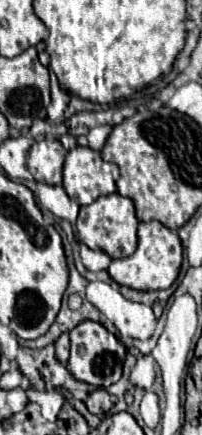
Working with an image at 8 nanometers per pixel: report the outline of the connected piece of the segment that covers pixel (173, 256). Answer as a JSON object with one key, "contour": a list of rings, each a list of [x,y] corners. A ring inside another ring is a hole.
{"contour":[[[141,221],[135,253],[123,259],[113,259],[109,265],[109,275],[119,285],[137,291],[157,291],[157,289],[167,289],[177,279],[181,261],[183,261],[183,251],[181,251],[179,235],[167,229],[165,225],[161,225],[159,221],[147,221],[147,223]]]}

